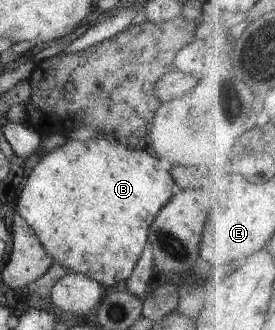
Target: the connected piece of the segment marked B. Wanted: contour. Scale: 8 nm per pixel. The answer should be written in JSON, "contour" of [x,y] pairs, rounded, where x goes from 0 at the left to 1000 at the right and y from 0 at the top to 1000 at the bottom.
{"contour":[[[305,409],[247,424],[233,442],[175,455],[116,509],[65,600],[62,645],[124,697],[145,739],[196,794],[240,806],[251,824],[305,830],[360,855],[382,882],[458,858],[531,733],[538,700],[596,621],[655,579],[607,491],[542,452],[480,455],[429,433],[422,415]]]}

